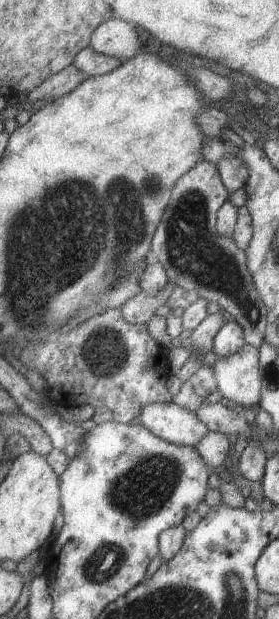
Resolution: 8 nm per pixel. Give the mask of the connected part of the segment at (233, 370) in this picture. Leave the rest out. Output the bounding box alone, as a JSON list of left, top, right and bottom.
[211,343,261,407]

